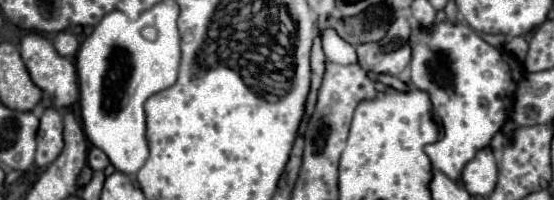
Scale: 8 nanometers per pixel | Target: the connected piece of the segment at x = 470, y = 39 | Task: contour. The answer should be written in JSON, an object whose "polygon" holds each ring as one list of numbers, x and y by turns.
{"polygon":[[435,22,429,28,415,26,409,36,413,88,425,92,433,104,433,114,441,120,443,136,425,146,435,170,459,182,463,166,503,128,511,114,513,94,525,78,525,66,509,52,487,44,465,22]]}

